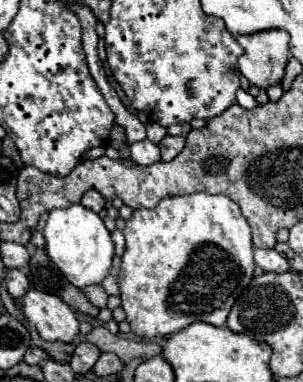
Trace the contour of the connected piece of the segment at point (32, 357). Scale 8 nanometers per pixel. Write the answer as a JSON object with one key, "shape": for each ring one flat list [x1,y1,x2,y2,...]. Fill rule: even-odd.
{"shape":[[31,346,31,348,25,352,25,362,27,362,27,364,37,364,37,362,41,362,41,360,45,360,45,358,49,358,49,354,47,354,45,350,41,350,41,348,35,348,35,346]]}

